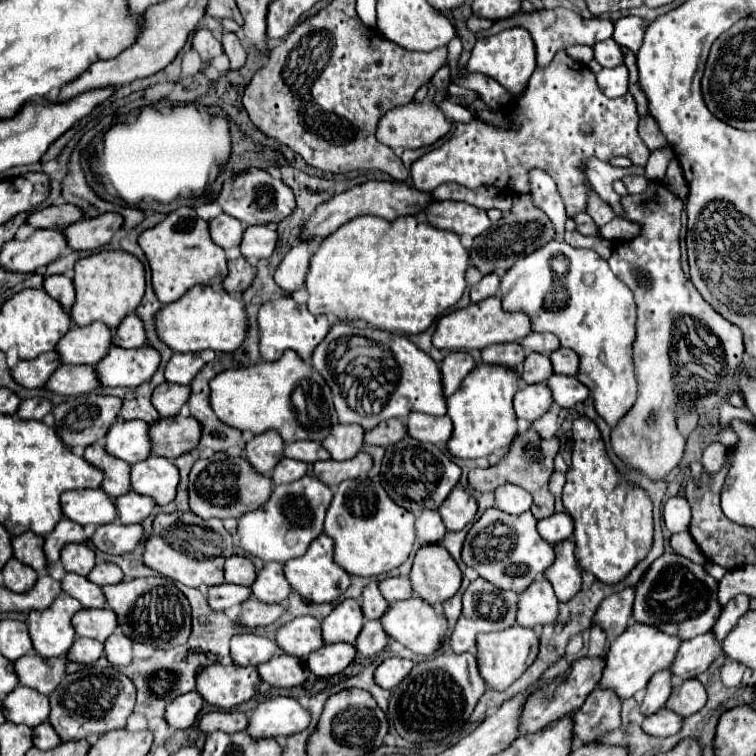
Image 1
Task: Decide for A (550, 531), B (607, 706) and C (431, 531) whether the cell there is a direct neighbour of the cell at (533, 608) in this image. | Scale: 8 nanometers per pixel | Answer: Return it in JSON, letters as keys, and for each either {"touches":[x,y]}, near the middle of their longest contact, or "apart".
{"A":"apart","B":"apart","C":"apart"}

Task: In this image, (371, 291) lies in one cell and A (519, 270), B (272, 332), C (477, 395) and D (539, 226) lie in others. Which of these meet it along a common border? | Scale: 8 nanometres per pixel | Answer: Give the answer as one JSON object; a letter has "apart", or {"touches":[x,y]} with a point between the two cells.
{"A":"apart","B":{"touches":[318,314]},"C":"apart","D":{"touches":[469,257]}}

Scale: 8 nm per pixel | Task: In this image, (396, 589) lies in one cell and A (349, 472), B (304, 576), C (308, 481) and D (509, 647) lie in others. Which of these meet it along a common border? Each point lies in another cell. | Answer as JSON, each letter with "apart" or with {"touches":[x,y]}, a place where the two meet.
{"A":"apart","B":"apart","C":"apart","D":"apart"}

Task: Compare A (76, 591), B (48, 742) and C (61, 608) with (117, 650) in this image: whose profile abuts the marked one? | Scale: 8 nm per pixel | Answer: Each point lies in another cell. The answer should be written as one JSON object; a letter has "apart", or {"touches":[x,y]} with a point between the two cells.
{"A":"apart","B":"apart","C":"apart"}

